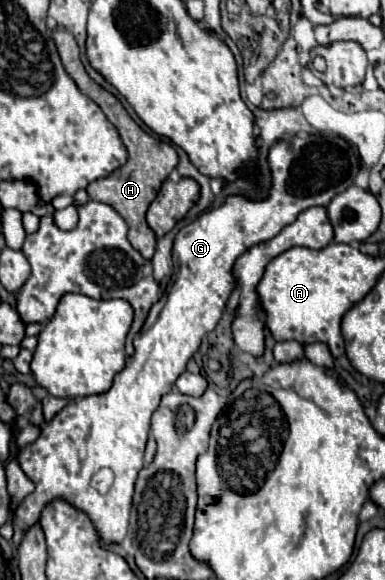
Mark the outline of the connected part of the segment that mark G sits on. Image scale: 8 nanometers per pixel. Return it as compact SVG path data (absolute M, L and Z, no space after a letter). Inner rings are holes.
M329 134L295 136L291 142L281 140L269 150L267 162L269 162L269 172L271 172L271 188L265 200L251 200L243 194L227 196L227 200L219 208L203 212L195 222L191 222L189 226L177 232L173 240L173 276L167 284L165 294L161 296L159 302L155 302L143 328L133 340L135 354L131 356L131 364L125 366L115 376L113 386L103 394L75 398L51 422L47 422L41 430L41 436L35 442L27 444L25 450L21 452L19 464L23 472L35 482L35 492L29 494L17 508L17 518L23 520L27 526L33 526L39 522L39 514L45 508L45 504L49 504L55 498L63 498L91 518L91 522L99 530L99 540L103 544L123 542L123 538L127 536L133 486L135 486L139 470L143 468L143 452L145 452L145 444L147 444L147 436L151 428L151 414L157 410L161 396L171 392L175 380L185 372L185 366L189 358L197 352L203 336L211 332L221 320L227 298L237 286L237 278L233 276L235 260L253 244L271 240L275 234L279 234L283 226L295 222L299 212L311 206L327 206L333 196L353 186L361 168L355 148L345 138L341 136L329 138ZM101 468L111 468L115 474L115 482L105 494L99 494L91 486L91 476L99 472Z

